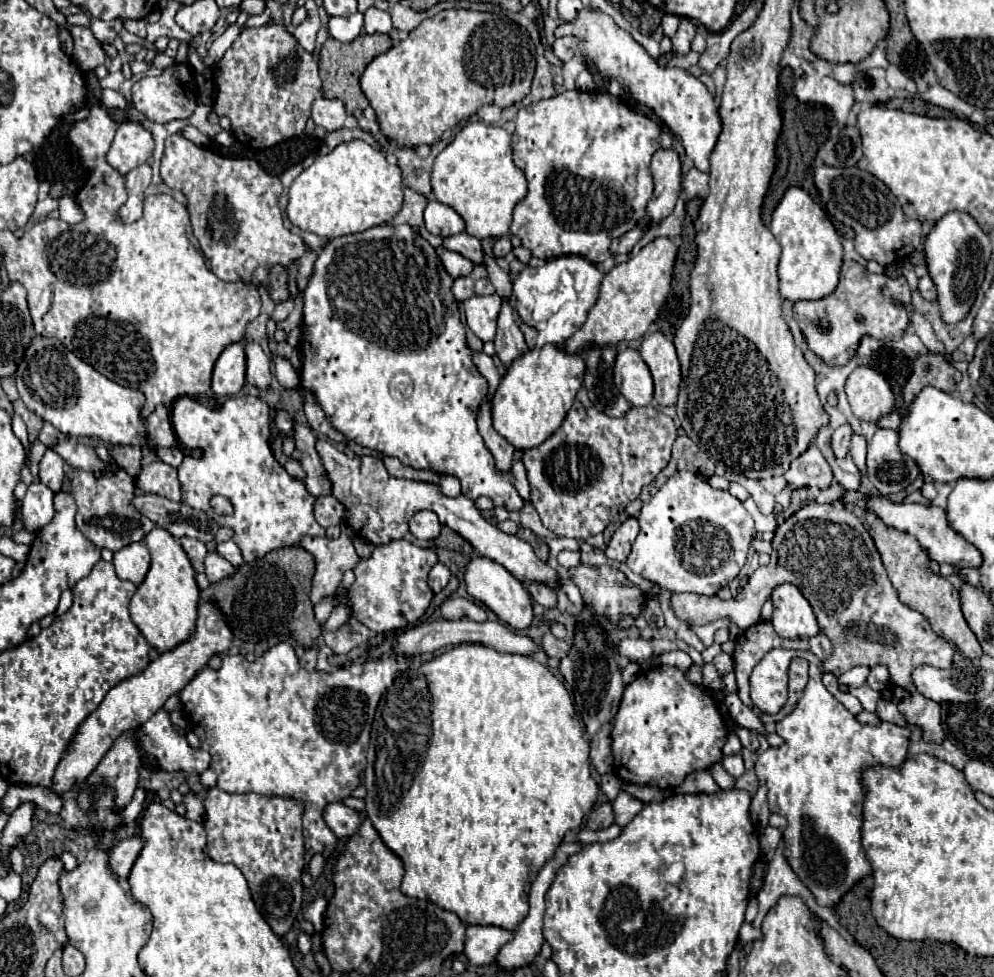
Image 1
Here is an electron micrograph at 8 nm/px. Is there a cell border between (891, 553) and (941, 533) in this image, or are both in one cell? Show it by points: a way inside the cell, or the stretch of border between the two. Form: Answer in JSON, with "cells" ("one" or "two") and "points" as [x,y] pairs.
{"cells":"two","points":[[867,510],[874,512],[888,527],[893,527],[898,531],[903,531],[915,537],[933,564]]}

